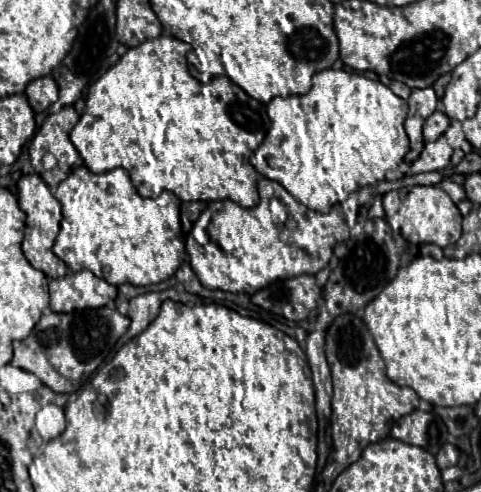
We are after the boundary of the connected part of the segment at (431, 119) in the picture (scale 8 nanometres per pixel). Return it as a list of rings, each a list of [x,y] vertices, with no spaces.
[[[436,110],[424,122],[424,140],[426,142],[434,142],[438,136],[442,136],[446,132],[448,126],[450,126],[450,118],[444,112]]]

